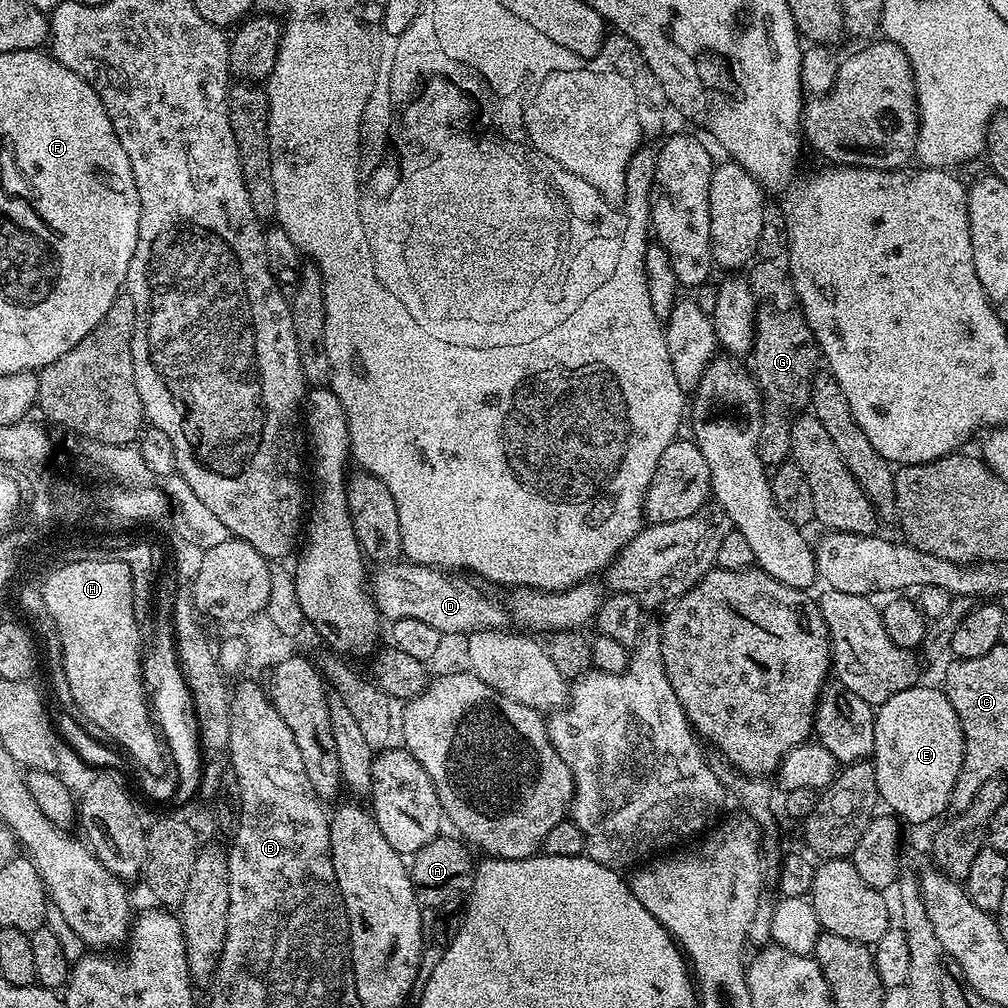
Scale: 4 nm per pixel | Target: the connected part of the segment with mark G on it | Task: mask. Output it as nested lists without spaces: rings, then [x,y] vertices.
[[[764,260],[761,264],[753,263],[752,272],[747,273],[748,281],[752,283],[756,299],[756,337],[750,353],[751,367],[754,369],[754,379],[760,390],[760,437],[758,438],[758,454],[766,466],[785,463],[791,457],[790,430],[792,422],[801,410],[809,407],[812,379],[817,375],[816,363],[821,363],[820,343],[814,338],[810,326],[806,322],[803,310],[800,309],[800,299],[792,285],[787,267],[783,263],[775,264],[772,260]]]

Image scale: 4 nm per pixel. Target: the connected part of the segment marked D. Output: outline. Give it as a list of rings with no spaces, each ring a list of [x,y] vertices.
[[[393,562],[381,567],[379,571],[373,580],[371,577],[370,591],[376,610],[385,621],[418,618],[418,622],[434,626],[434,630],[445,637],[463,637],[474,632],[504,630],[509,627],[510,617],[503,603],[494,604],[478,589],[462,580],[455,580],[452,577],[455,575],[411,562]]]

